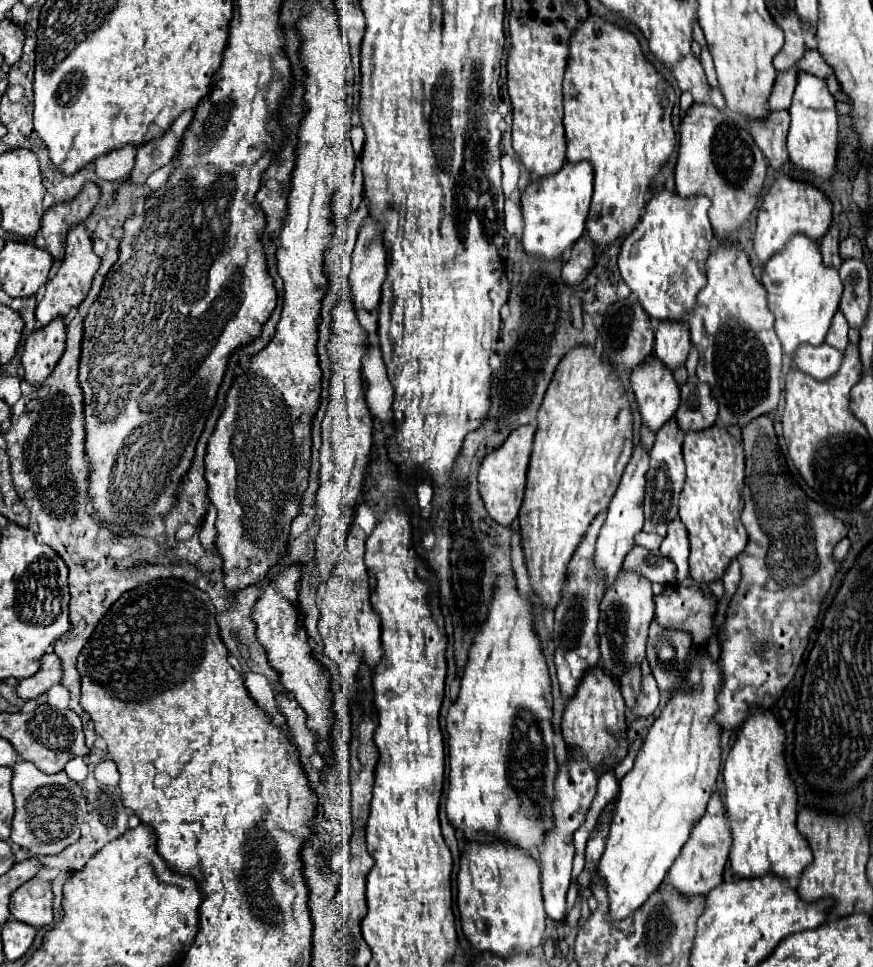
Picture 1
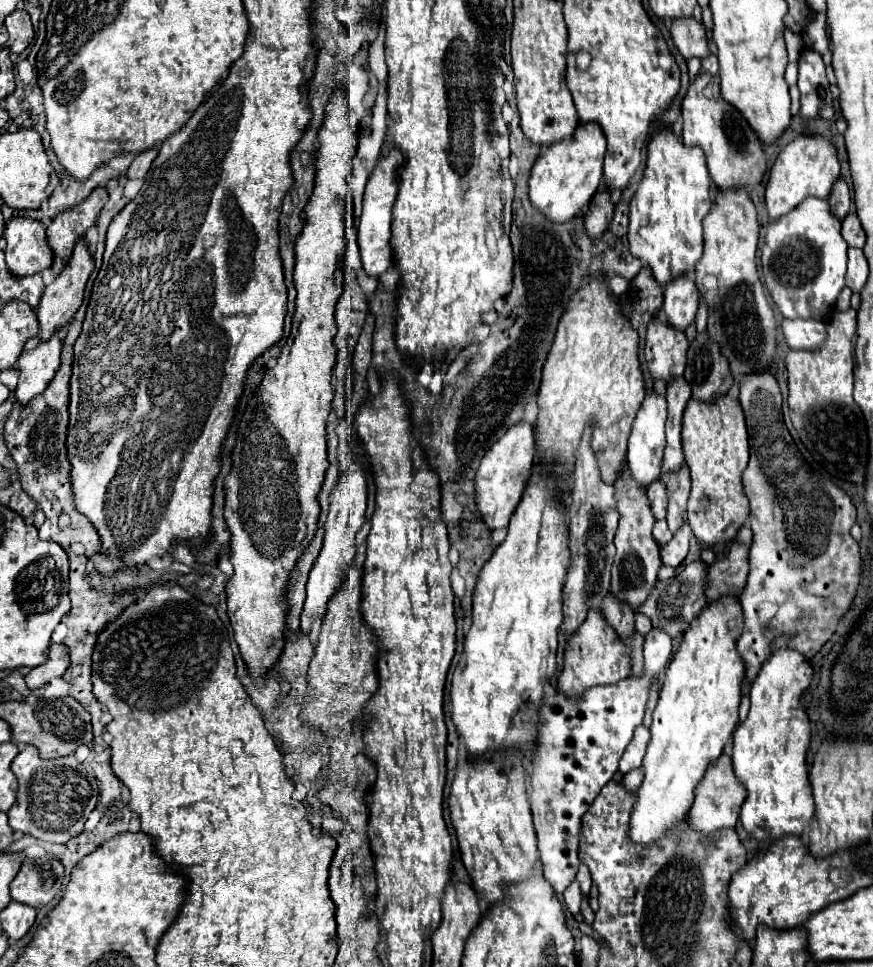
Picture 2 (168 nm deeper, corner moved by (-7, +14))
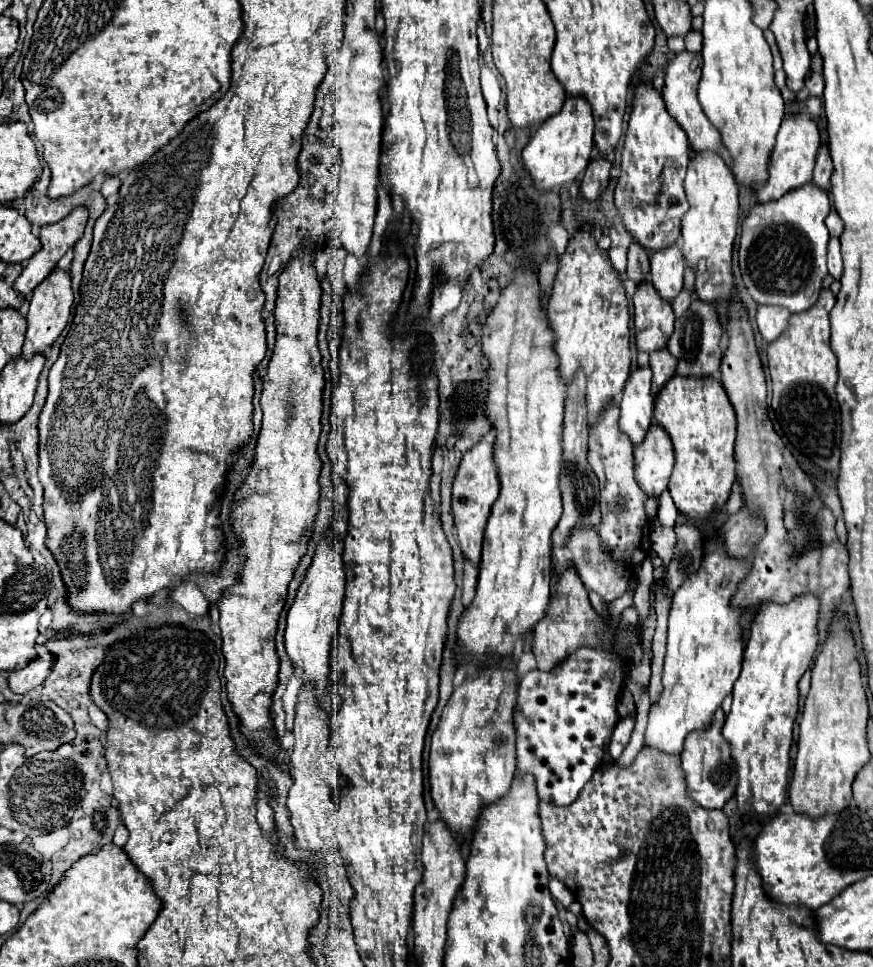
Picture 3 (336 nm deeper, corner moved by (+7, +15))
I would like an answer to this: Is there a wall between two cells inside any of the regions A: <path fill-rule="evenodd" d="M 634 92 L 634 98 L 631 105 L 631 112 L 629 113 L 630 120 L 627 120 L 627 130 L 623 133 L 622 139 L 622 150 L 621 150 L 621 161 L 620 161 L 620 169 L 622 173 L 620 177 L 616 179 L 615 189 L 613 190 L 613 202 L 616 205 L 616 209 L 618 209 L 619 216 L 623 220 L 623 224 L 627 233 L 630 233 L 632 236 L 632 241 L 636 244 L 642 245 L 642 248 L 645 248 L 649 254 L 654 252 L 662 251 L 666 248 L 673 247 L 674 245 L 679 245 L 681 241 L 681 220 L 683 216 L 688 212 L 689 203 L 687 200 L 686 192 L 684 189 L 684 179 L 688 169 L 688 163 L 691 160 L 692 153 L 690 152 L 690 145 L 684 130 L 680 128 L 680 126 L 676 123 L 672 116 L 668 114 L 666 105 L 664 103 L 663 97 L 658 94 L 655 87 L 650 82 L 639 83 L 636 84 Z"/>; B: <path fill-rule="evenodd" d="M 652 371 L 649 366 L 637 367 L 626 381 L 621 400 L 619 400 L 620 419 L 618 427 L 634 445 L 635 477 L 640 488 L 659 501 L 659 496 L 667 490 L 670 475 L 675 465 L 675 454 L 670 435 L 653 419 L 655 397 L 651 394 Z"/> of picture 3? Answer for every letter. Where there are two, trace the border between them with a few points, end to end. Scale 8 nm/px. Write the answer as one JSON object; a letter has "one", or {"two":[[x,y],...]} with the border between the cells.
{"A":"one","B":{"two":[[653,421],[642,441],[634,446]]}}

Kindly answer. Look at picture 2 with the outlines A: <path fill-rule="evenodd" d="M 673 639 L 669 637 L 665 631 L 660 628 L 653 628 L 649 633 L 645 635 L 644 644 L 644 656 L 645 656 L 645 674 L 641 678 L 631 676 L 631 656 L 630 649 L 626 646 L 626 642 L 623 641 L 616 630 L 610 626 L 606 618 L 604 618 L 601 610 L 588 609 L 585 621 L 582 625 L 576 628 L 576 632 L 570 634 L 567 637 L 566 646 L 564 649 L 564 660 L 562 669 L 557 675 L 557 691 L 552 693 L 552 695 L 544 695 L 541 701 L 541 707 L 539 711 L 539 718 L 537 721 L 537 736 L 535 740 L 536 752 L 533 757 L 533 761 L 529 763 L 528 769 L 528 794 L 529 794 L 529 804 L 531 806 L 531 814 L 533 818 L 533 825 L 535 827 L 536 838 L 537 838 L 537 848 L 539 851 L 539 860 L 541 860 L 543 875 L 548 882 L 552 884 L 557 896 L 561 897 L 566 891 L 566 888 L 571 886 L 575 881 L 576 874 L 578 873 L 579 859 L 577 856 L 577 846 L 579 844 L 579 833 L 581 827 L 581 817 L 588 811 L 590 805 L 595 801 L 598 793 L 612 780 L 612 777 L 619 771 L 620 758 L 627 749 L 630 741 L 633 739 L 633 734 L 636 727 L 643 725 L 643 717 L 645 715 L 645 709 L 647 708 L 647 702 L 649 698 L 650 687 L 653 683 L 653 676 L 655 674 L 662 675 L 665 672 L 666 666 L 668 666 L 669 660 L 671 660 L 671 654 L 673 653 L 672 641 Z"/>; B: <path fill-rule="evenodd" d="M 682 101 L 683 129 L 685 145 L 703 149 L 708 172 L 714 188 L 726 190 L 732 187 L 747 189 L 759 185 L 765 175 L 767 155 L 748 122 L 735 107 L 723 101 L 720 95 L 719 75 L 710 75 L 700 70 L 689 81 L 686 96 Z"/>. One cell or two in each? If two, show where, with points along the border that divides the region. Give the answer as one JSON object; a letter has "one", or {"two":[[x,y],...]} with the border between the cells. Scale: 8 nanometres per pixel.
{"A":{"two":[[630,676],[610,683],[592,685],[578,696],[570,696],[557,690]]},"B":"one"}

